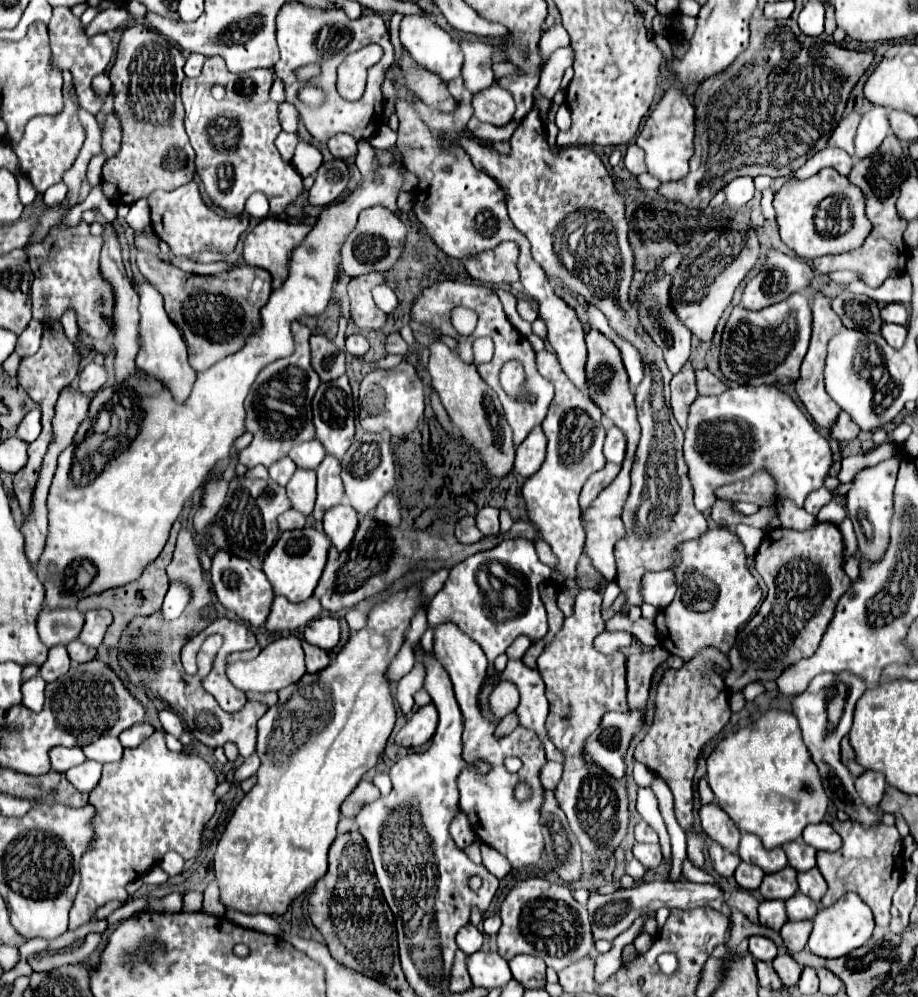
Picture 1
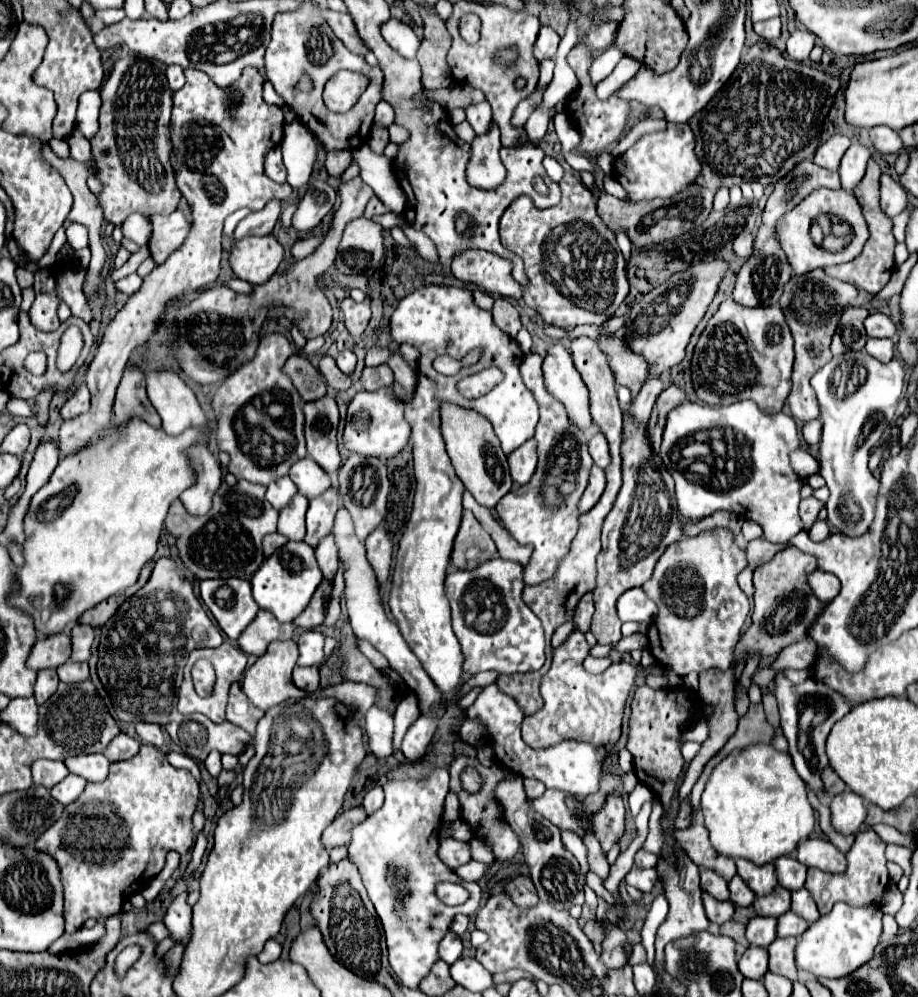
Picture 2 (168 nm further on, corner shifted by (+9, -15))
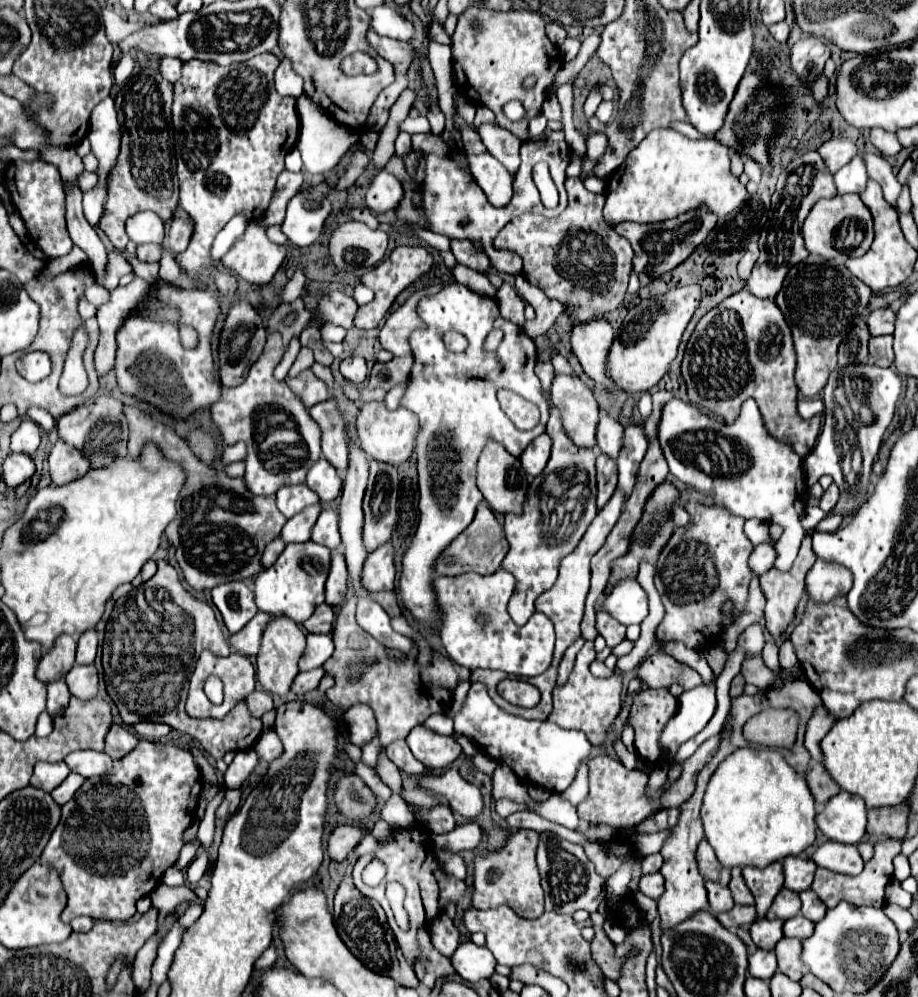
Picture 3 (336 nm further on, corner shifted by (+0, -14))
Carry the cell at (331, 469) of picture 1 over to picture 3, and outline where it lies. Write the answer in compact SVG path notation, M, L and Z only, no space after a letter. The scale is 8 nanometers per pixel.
M322 510L318 516L318 522L312 528L312 540L316 544L322 544L330 550L340 546L340 532L338 532L338 516L334 510Z

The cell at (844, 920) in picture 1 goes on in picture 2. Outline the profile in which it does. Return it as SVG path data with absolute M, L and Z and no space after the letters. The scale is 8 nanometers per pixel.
M837 903L827 915L821 915L821 919L817 919L801 935L795 951L797 967L813 973L815 977L839 979L849 975L867 963L867 959L871 959L881 935L881 915L881 909L861 909L847 903Z

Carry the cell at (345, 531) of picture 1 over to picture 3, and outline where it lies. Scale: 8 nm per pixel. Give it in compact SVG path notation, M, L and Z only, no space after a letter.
M340 552L332 556L332 568L330 576L326 580L326 604L336 608L342 604L344 596L348 592L348 574L346 574L346 562Z

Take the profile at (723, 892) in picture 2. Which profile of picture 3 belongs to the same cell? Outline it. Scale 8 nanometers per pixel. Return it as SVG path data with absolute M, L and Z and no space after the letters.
M706 882L706 890L708 890L708 908L714 916L718 916L720 912L732 910L734 900L732 900L732 894L728 888L722 888L716 882Z

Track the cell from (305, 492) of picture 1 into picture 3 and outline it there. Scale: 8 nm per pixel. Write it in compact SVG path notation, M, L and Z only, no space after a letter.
M310 506L308 510L302 510L300 514L296 514L292 520L288 520L282 528L282 534L280 538L286 542L286 544L292 544L292 542L308 542L310 540L310 530L316 522L320 514L320 506Z

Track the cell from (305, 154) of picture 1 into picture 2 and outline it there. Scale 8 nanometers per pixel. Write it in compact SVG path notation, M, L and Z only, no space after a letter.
M293 121L291 125L285 127L281 149L283 149L283 163L287 167L287 183L293 189L299 189L309 181L313 171L317 155L315 137L299 121Z

